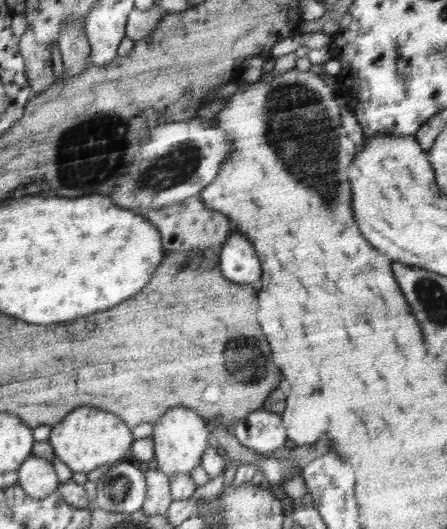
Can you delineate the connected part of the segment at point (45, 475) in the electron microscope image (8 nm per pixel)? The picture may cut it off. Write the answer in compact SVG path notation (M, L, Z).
M34 455L16 473L22 490L33 499L43 499L57 492L61 483L51 463Z

